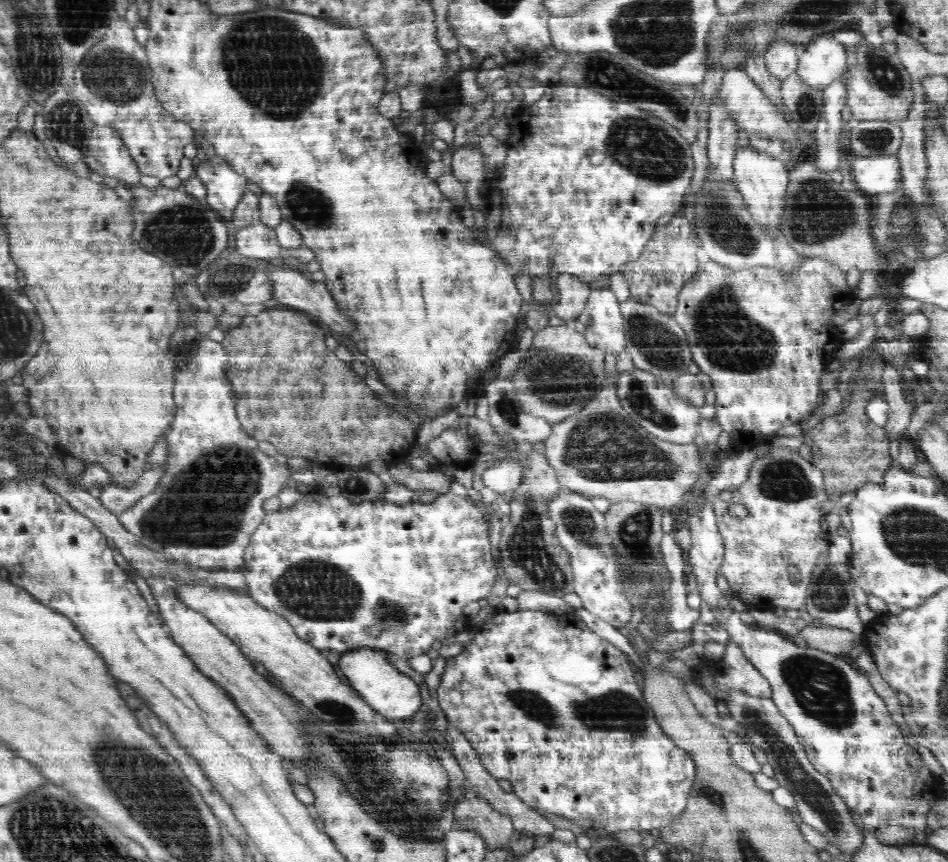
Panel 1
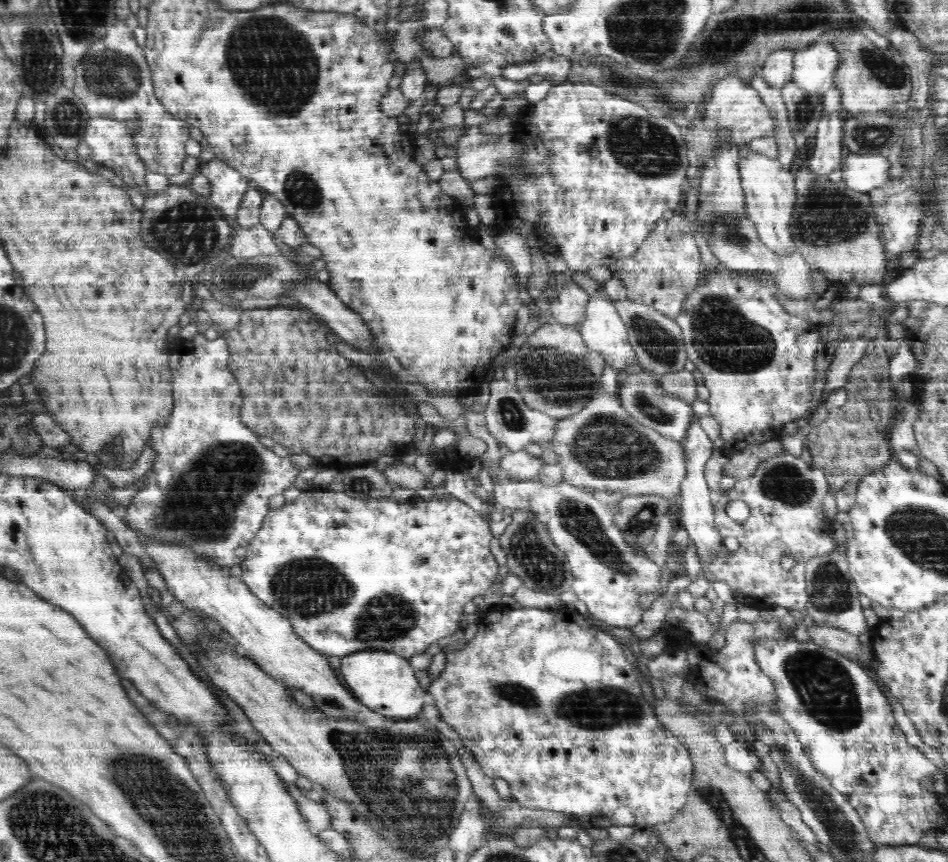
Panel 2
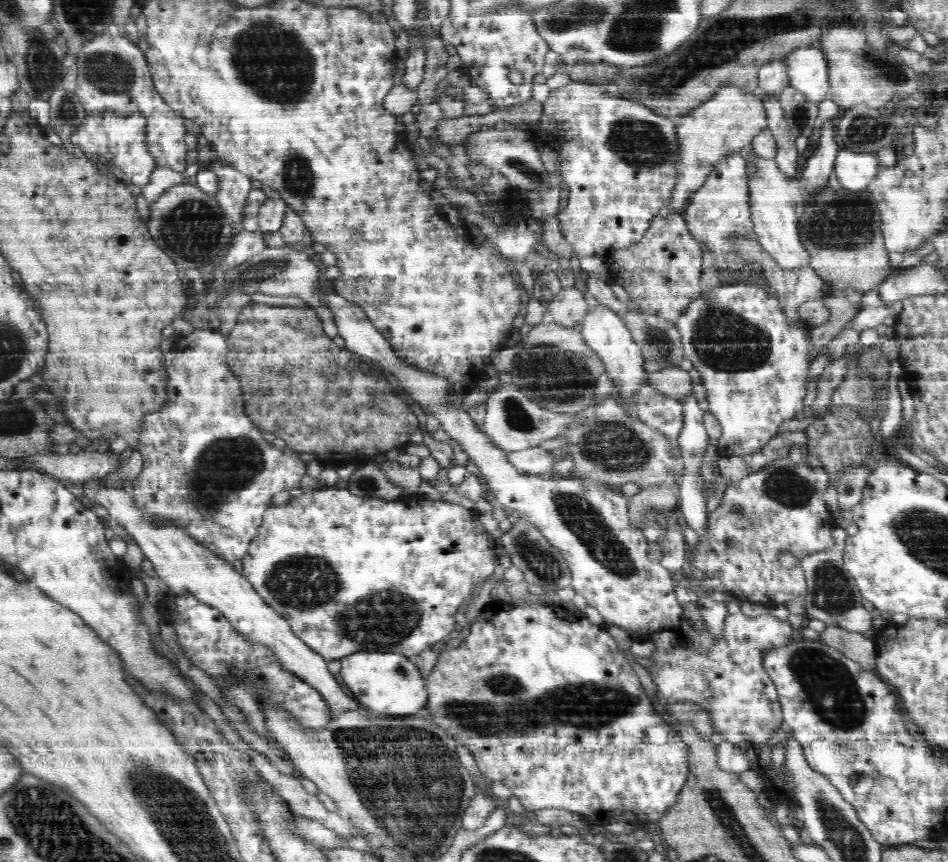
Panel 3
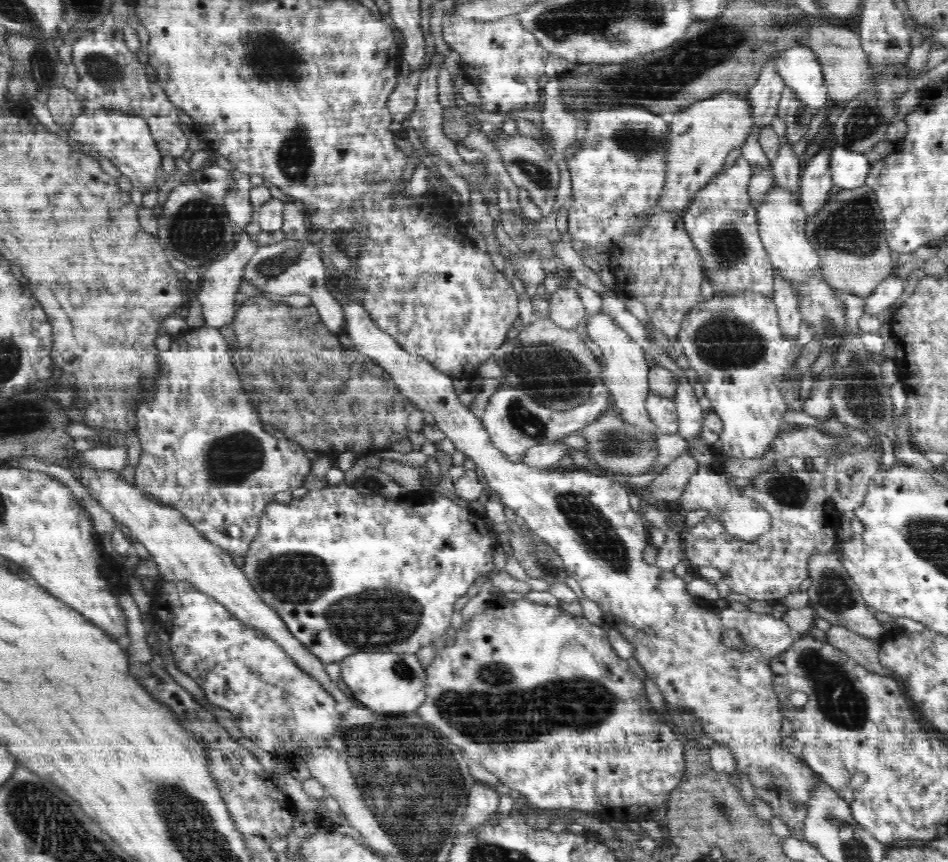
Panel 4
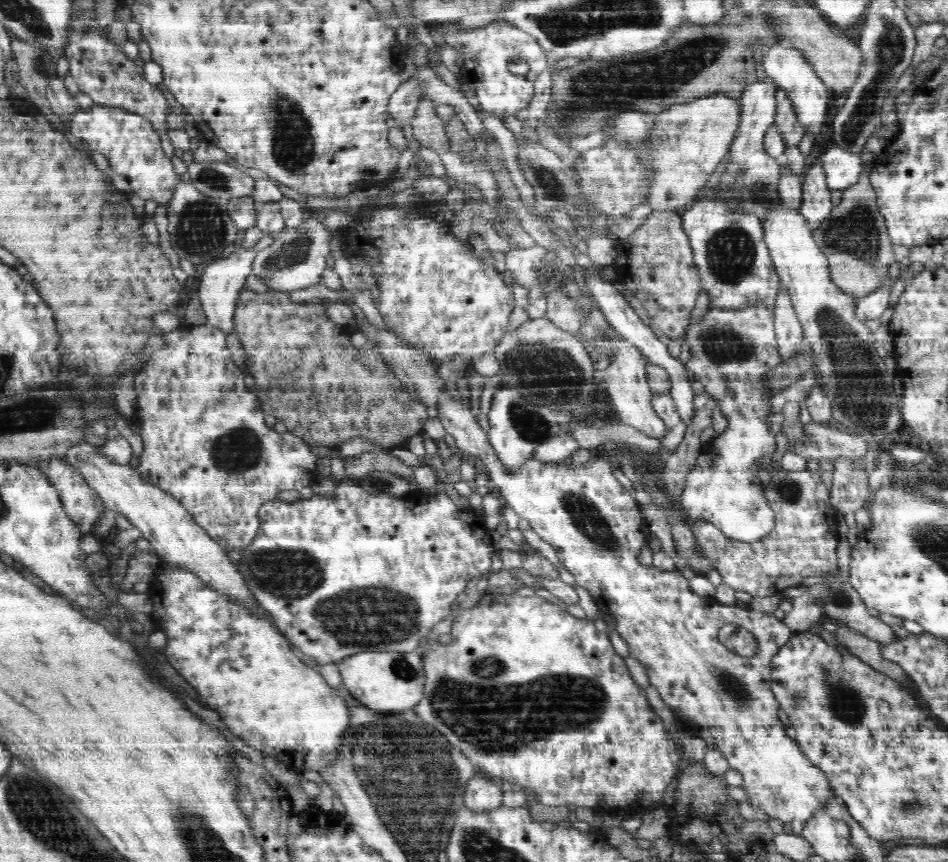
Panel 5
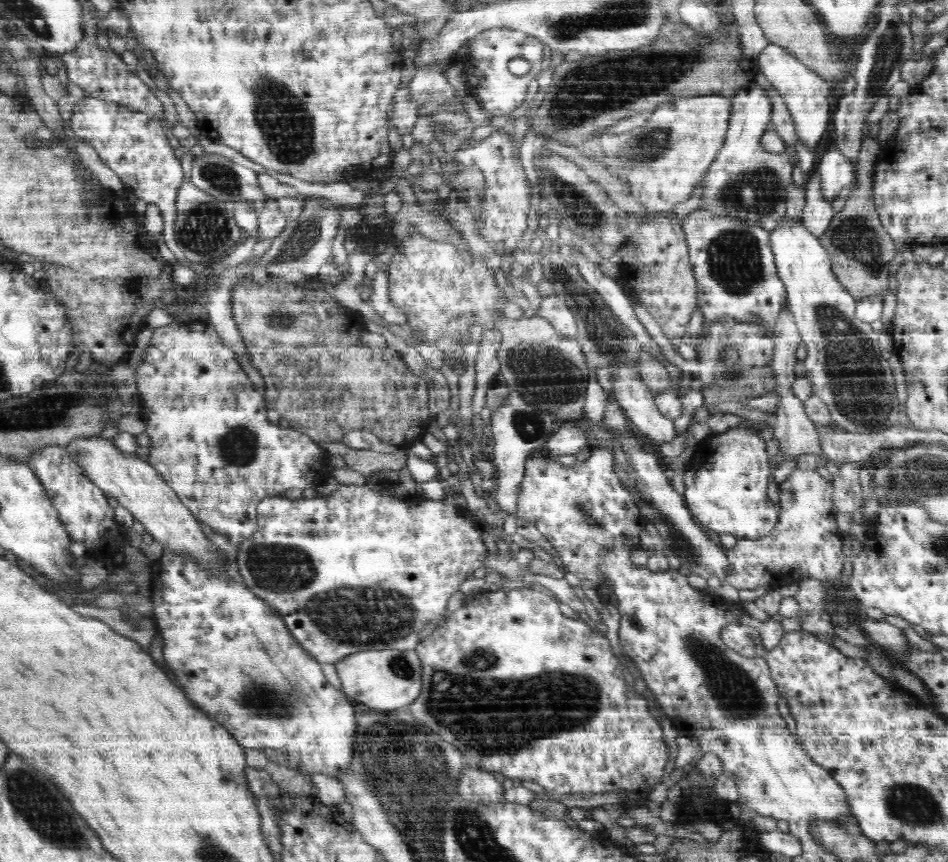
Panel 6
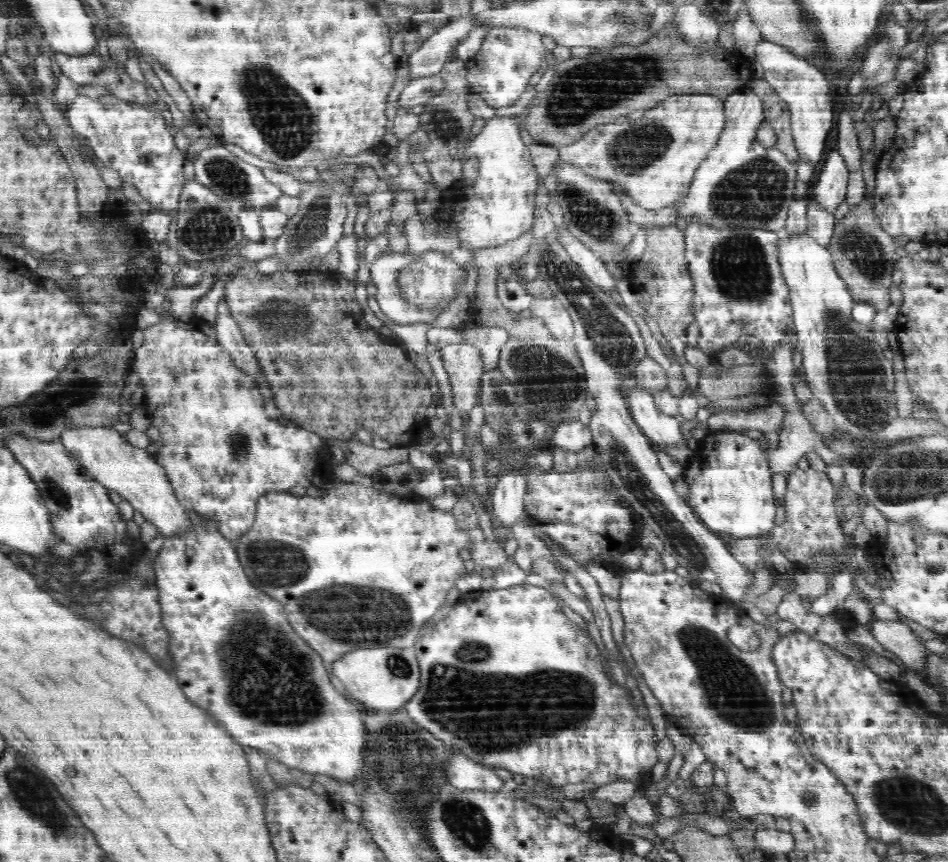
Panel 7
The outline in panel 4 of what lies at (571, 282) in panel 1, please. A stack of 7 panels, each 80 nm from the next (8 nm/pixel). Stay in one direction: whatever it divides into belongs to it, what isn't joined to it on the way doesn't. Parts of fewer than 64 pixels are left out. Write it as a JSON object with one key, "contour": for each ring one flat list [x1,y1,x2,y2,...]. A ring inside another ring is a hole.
{"contour":[[560,288,547,294,550,301,549,316,560,328,574,329,585,318,586,308,574,289]]}

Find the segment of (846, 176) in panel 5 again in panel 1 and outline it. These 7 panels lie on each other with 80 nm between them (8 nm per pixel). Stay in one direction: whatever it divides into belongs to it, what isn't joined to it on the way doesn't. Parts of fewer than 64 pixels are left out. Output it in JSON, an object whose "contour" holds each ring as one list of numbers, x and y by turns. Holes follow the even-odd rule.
{"contour":[[897,155,852,156,851,175,859,192,872,197,900,190,900,163]]}

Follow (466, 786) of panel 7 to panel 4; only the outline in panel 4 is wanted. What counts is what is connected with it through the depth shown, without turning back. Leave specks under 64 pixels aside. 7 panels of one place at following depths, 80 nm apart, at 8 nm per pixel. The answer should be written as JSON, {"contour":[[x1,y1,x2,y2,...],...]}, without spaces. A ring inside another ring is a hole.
{"contour":[[475,781,468,794,468,806,463,825,472,828,483,824,496,812,501,794,485,783]]}

